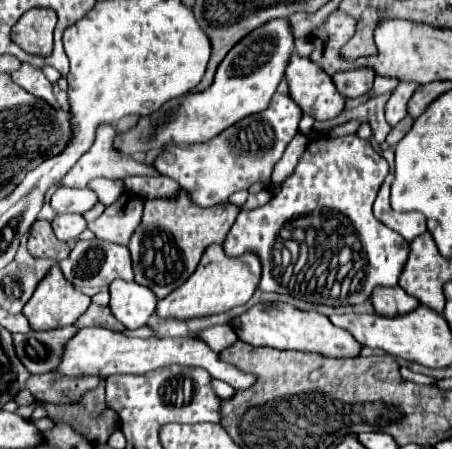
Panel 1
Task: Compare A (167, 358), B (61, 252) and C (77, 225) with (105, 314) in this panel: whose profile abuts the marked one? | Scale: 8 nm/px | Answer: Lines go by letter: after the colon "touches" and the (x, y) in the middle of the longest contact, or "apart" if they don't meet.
A: touches (101, 326)
B: apart
C: apart

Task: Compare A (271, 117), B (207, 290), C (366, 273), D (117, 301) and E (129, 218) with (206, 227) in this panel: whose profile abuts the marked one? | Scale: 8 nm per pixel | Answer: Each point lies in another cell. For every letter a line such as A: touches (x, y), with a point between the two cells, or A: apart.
A: touches (198, 204)
B: touches (193, 271)
C: touches (230, 228)
D: touches (147, 288)
E: touches (139, 223)

